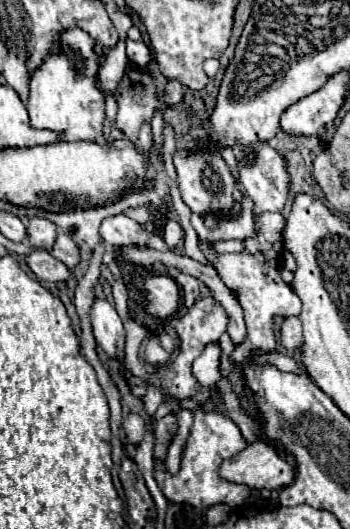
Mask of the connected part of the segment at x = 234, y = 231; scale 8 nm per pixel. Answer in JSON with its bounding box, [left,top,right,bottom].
[190,189,254,241]

